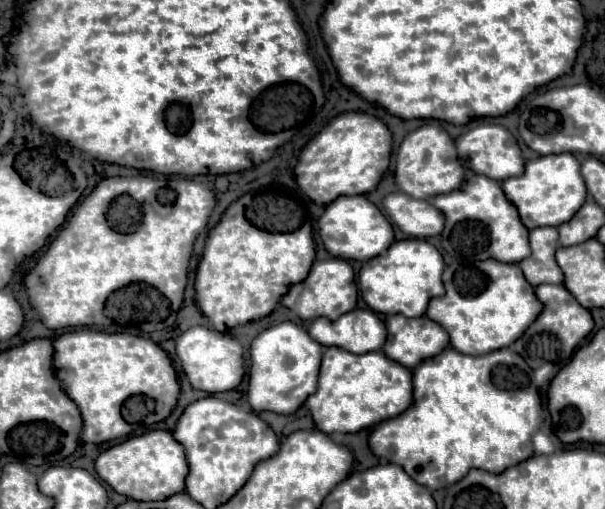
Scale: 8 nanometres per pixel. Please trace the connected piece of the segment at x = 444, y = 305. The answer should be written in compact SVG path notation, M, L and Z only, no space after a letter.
M482 260L458 266L456 270L448 268L444 272L444 288L446 288L444 296L430 300L426 316L436 324L440 324L450 334L450 344L464 354L488 354L510 346L524 334L524 328L528 328L528 324L532 324L532 320L536 320L536 316L540 314L540 300L536 300L534 286L528 284L518 264Z

